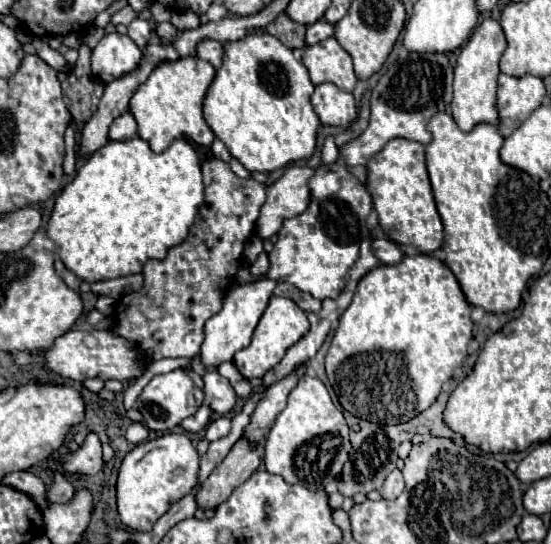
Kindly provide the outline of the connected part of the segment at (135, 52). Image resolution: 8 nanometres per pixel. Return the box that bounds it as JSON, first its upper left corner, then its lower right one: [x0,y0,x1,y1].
[91,34,141,84]

